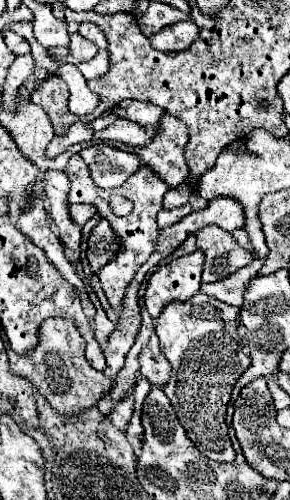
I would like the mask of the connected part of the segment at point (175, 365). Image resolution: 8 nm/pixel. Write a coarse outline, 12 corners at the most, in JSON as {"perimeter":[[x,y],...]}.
{"perimeter":[[200,292],[156,318],[164,392],[200,452],[236,456],[226,408],[252,364],[240,308]]}

